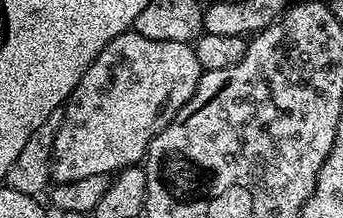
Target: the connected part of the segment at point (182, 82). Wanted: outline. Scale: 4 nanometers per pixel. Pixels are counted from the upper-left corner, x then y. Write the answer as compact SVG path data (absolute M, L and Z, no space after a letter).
M135 31L119 34L97 55L95 62L87 66L83 78L63 105L61 125L55 138L53 157L49 163L49 175L56 183L79 182L79 178L91 178L91 174L109 176L123 168L140 165L149 151L151 142L179 114L179 110L195 94L201 77L199 58L195 58L192 43L159 42L143 38Z

